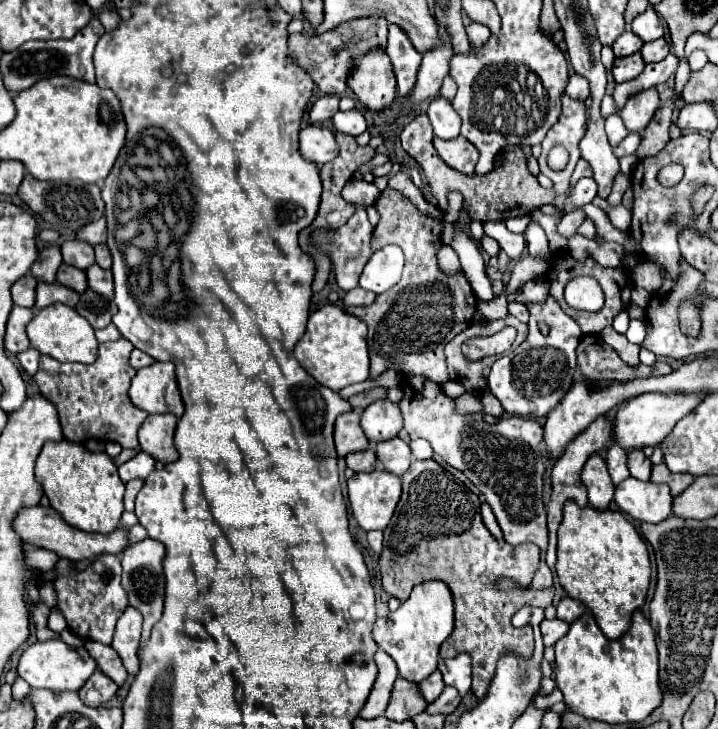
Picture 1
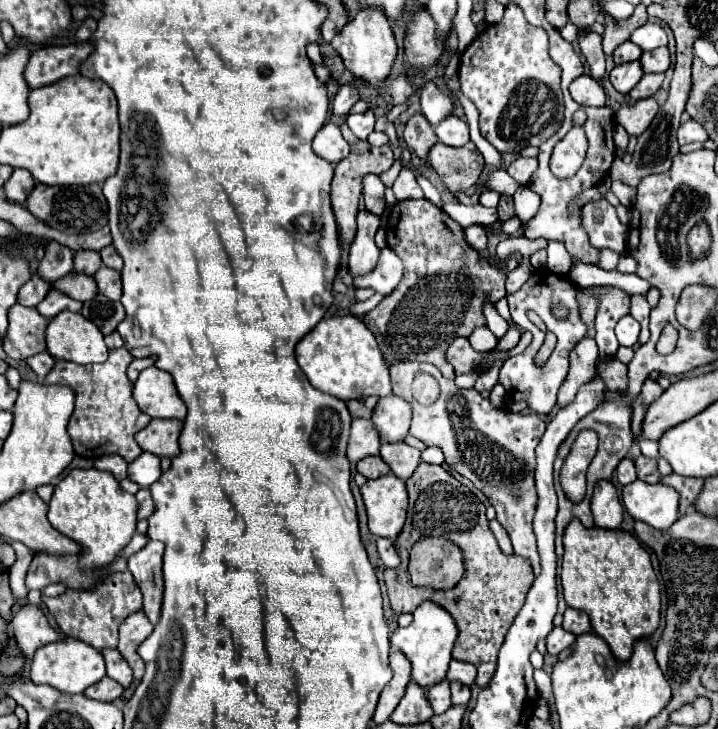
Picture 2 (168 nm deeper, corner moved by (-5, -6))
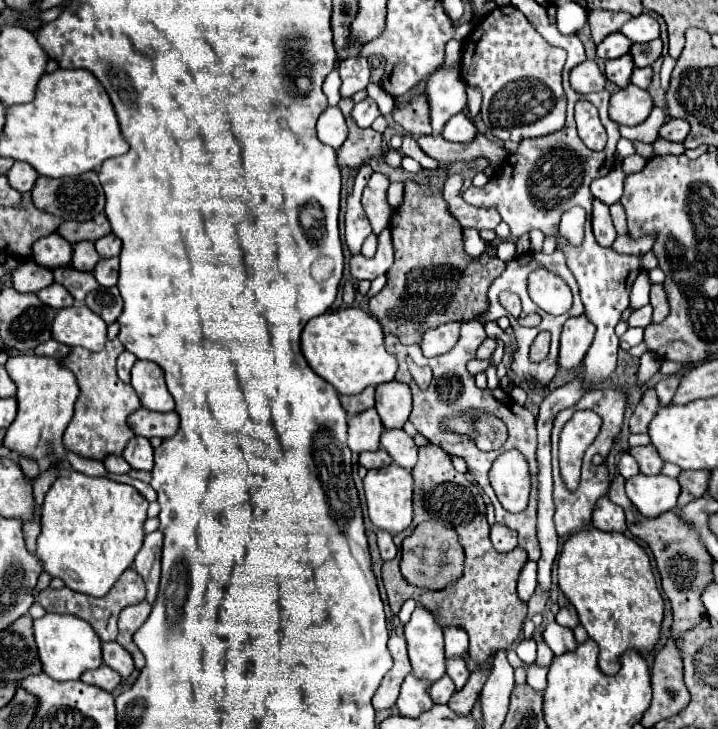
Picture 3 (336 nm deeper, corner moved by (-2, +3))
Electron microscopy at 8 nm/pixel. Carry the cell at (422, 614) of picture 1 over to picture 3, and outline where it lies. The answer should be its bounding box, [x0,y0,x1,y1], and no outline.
[405,607,445,681]

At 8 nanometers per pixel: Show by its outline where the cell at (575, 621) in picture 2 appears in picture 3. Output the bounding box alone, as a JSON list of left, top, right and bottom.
[555,605,579,629]

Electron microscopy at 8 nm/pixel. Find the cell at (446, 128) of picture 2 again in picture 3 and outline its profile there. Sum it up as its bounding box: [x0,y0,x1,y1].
[443,113,477,143]

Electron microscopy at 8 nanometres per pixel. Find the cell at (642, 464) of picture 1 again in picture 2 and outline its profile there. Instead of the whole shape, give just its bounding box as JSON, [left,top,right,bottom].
[636,456,660,484]

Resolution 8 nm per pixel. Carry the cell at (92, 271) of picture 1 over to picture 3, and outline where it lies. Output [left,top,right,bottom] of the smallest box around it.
[93,257,119,287]

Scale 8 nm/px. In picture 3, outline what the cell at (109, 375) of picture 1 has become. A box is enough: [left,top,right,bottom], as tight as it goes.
[61,339,141,461]

